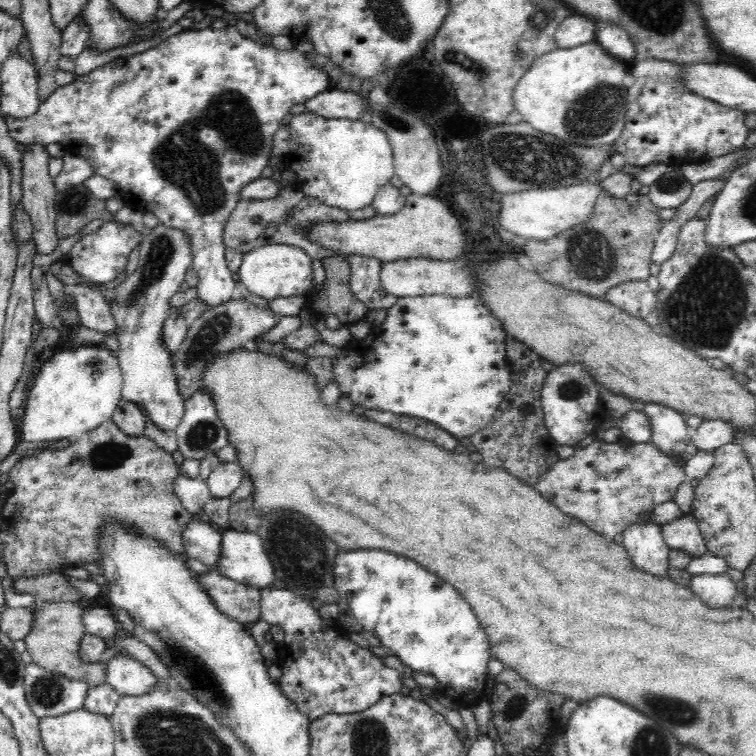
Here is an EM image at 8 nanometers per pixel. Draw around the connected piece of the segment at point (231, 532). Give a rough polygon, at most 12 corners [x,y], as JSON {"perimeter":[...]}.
{"perimeter":[[222,533],[212,570],[264,590],[276,580],[262,539]]}

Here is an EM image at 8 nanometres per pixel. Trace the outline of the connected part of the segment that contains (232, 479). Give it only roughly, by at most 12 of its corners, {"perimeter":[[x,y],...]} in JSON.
{"perimeter":[[236,461],[221,462],[207,478],[212,498],[230,498],[244,478]]}

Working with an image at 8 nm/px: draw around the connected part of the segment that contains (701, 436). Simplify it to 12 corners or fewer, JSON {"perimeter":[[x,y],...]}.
{"perimeter":[[703,420],[690,440],[698,451],[714,452],[732,442],[734,425]]}

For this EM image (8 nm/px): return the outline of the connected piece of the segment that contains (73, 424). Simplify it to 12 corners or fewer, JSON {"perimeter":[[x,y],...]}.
{"perimeter":[[59,349],[24,397],[22,441],[76,441],[121,399],[117,355]]}

